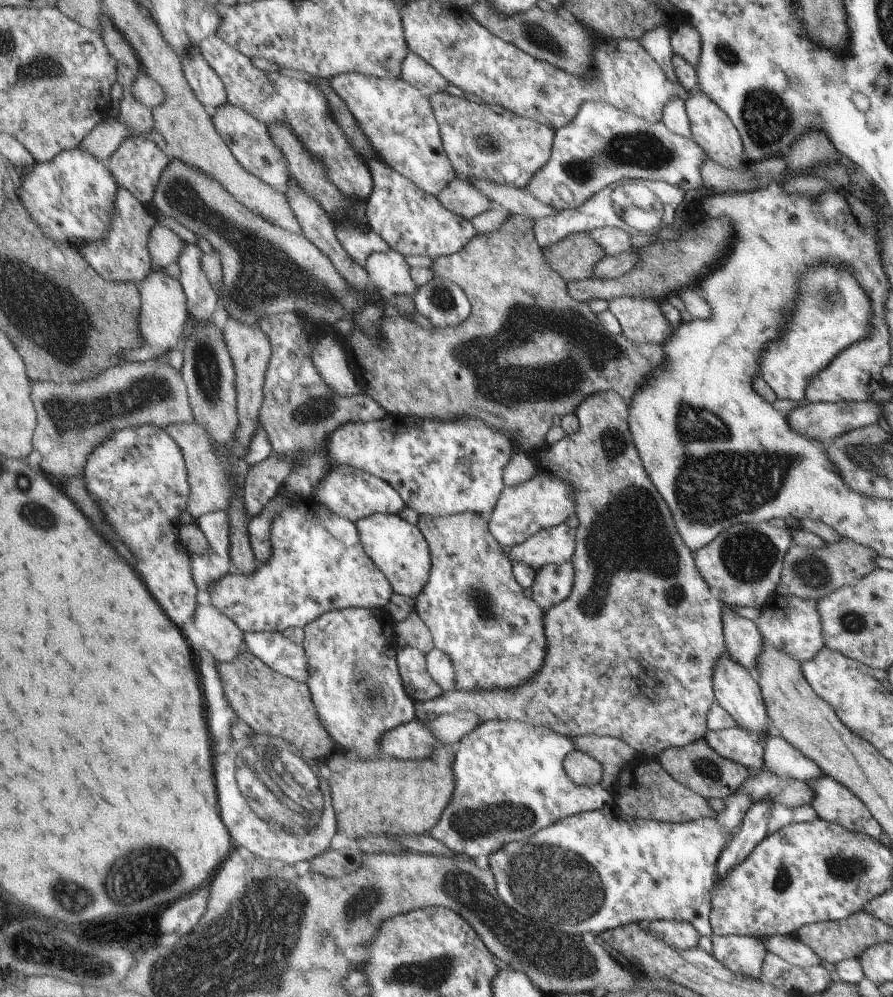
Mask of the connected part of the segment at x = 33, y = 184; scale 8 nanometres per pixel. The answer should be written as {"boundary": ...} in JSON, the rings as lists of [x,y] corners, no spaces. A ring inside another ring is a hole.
{"boundary":[[[72,149],[53,161],[38,163],[21,181],[17,194],[22,205],[48,237],[76,246],[80,251],[80,245],[99,243],[111,233],[121,188],[108,164],[84,149]]]}

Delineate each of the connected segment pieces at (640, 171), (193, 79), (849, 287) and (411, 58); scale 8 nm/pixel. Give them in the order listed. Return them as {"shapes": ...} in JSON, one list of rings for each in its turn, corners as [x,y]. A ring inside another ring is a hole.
{"shapes":[[[[590,101],[582,104],[580,112],[562,129],[558,129],[558,142],[553,142],[554,158],[550,166],[536,174],[531,184],[524,190],[544,204],[561,211],[584,205],[590,197],[596,196],[610,185],[620,184],[624,178],[632,180],[662,181],[668,185],[678,186],[684,191],[701,188],[702,166],[708,160],[705,150],[692,136],[684,136],[671,131],[662,121],[653,123],[628,114],[618,107],[604,101]]],[[[194,45],[191,48],[189,55],[185,59],[183,58],[183,65],[198,98],[209,110],[213,112],[230,103],[229,94],[222,77],[209,63],[200,45]]],[[[823,263],[799,279],[799,302],[782,337],[763,353],[761,377],[770,385],[775,400],[789,407],[802,403],[807,382],[847,346],[871,333],[873,303],[849,267],[838,269]]],[[[412,50],[406,53],[400,68],[400,77],[410,85],[417,87],[426,96],[432,93],[445,92],[450,85],[448,80],[426,60],[414,54]]]]}

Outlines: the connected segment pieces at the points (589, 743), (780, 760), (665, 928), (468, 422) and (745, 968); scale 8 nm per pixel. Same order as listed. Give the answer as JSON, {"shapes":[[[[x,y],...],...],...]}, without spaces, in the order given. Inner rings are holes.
{"shapes":[[[[576,735],[570,737],[575,750],[588,753],[603,764],[602,786],[613,793],[619,772],[630,761],[637,760],[636,749],[610,735]]],[[[774,729],[759,743],[763,750],[763,768],[771,775],[801,780],[826,775],[813,759],[803,755]]],[[[652,921],[646,923],[647,930],[657,939],[675,949],[693,949],[698,947],[700,932],[690,923],[682,921]]],[[[386,416],[381,421],[350,421],[329,436],[327,450],[336,464],[347,464],[384,479],[402,497],[406,506],[420,515],[451,515],[476,511],[483,518],[492,517],[492,511],[505,487],[504,468],[517,450],[514,435],[491,429],[475,417],[453,419],[441,423],[410,416]]],[[[716,935],[711,937],[713,942],[712,955],[716,957],[728,970],[735,975],[749,979],[761,979],[762,965],[767,950],[761,939],[750,935]]]]}

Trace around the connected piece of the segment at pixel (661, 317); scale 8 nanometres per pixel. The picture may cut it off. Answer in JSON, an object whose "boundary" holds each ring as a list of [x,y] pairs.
{"boundary":[[[620,297],[608,302],[608,310],[621,326],[621,334],[633,343],[662,345],[671,334],[671,322],[660,302],[644,297]]]}

